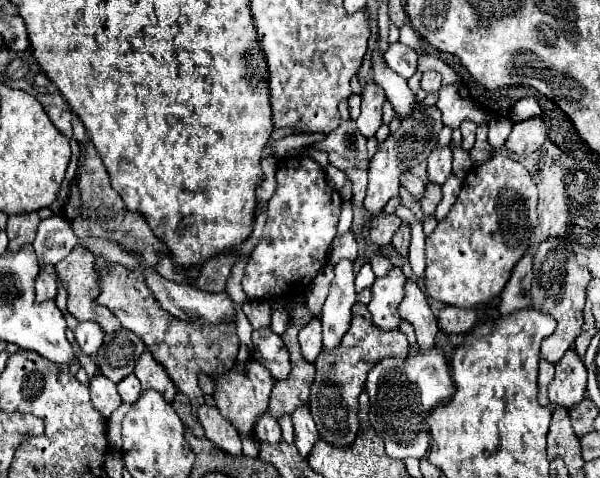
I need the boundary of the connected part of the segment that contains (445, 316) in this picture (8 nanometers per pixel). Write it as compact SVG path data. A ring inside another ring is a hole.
M443 307L439 311L439 327L447 335L463 335L473 329L477 321L475 309L459 309L459 307Z

